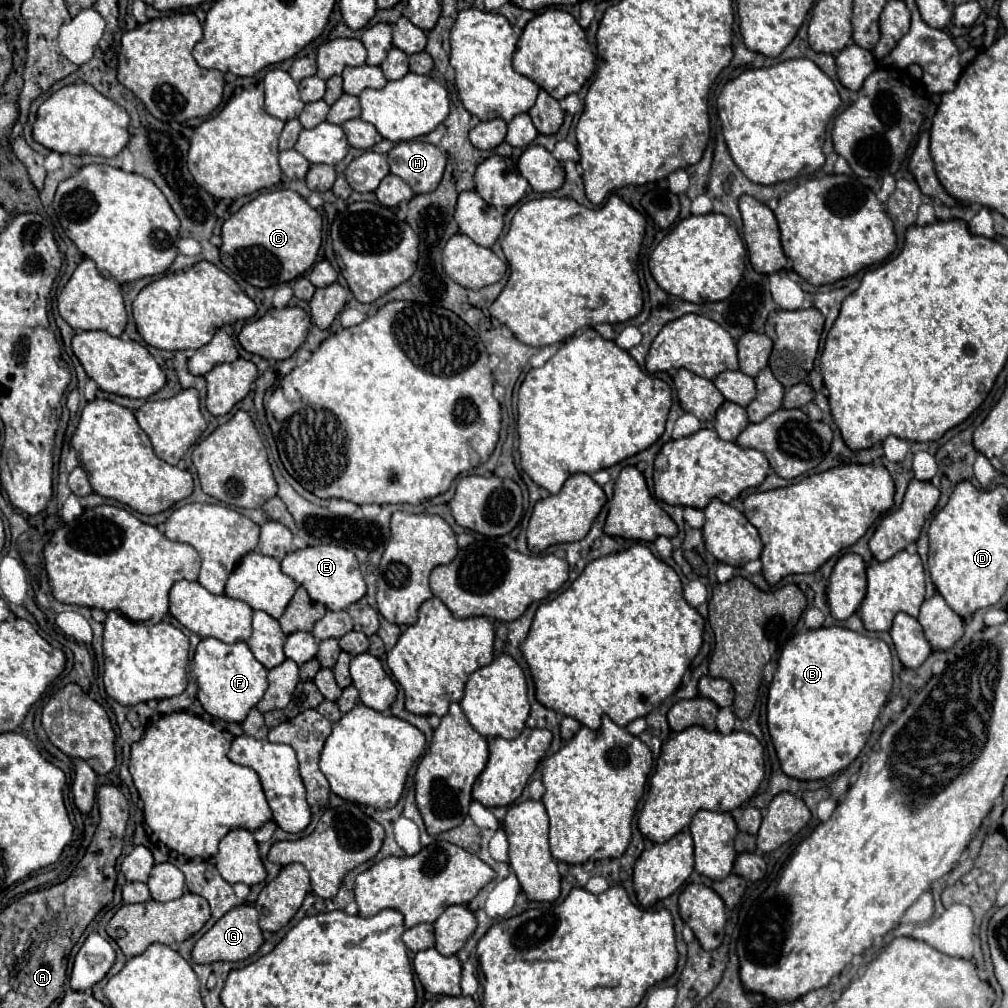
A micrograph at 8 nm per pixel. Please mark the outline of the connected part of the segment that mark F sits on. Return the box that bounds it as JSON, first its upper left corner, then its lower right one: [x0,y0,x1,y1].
[191,637,267,723]

